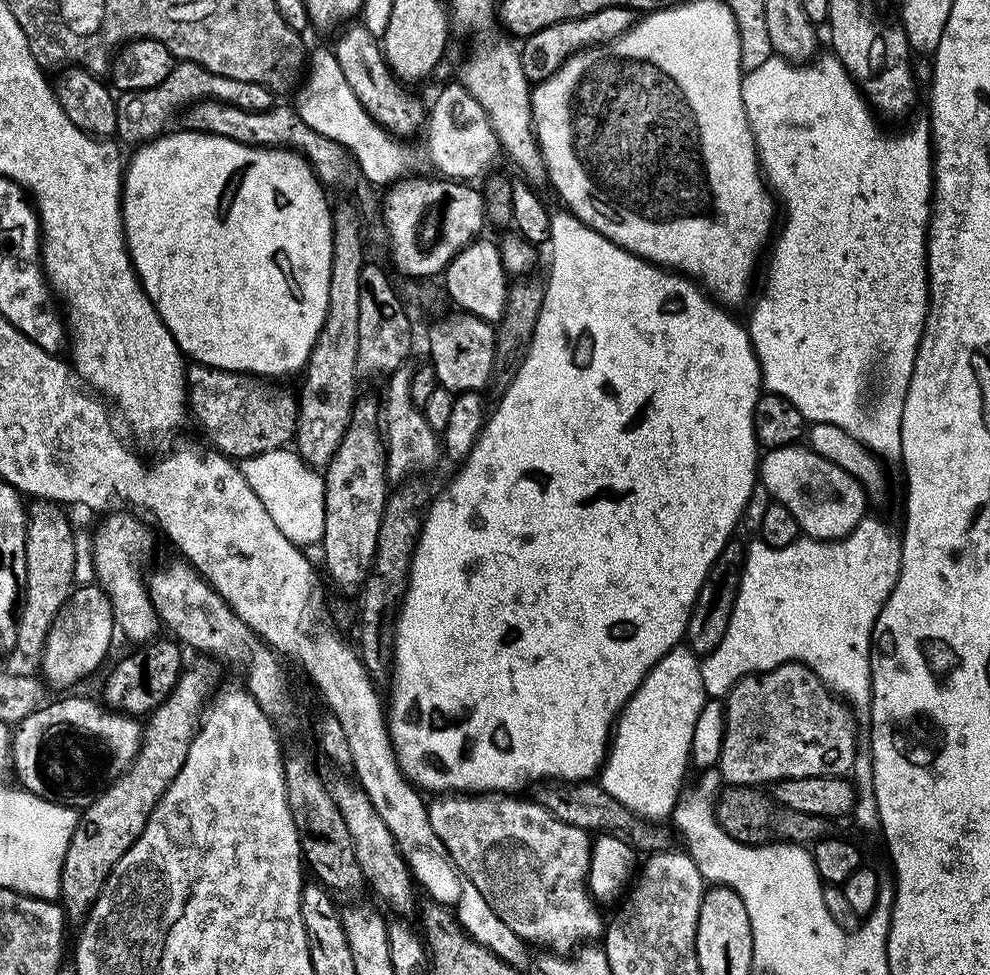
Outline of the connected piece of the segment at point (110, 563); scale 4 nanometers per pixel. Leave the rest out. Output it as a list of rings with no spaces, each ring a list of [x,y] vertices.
[[[116,510],[105,515],[100,529],[92,536],[92,550],[96,580],[116,613],[116,627],[135,642],[148,642],[161,631],[162,625],[152,600],[148,597],[145,573],[140,573],[140,559],[152,548],[152,536],[139,520],[139,515],[128,510]]]

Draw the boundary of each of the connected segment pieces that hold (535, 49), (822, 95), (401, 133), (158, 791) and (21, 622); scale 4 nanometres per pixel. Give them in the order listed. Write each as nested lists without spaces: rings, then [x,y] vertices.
[[[610,6],[610,10],[598,10],[598,14],[586,14],[582,18],[563,20],[554,26],[546,26],[546,30],[538,30],[538,34],[523,37],[522,55],[524,72],[533,81],[539,82],[554,74],[562,64],[574,53],[594,44],[608,44],[625,32],[631,30],[638,14],[634,10],[626,10],[622,6]]]
[[[773,54],[758,69],[744,72],[740,82],[746,118],[756,143],[756,159],[770,192],[784,203],[784,225],[772,244],[768,277],[752,308],[752,321],[747,321],[746,327],[748,337],[752,339],[752,348],[756,351],[756,360],[760,364],[760,379],[769,393],[791,404],[805,421],[838,426],[846,430],[850,438],[862,442],[885,461],[896,462],[902,454],[902,406],[906,402],[910,378],[914,374],[916,351],[924,333],[924,324],[928,320],[928,222],[932,219],[934,203],[930,128],[927,123],[912,124],[905,132],[892,132],[887,136],[875,120],[877,117],[868,101],[853,82],[852,75],[840,65],[835,56],[822,56],[815,62],[804,63],[785,60],[783,56]]]
[[[362,22],[349,23],[344,30],[345,32],[337,38],[336,44],[334,43],[334,51],[338,58],[338,66],[342,66],[342,78],[346,78],[350,90],[354,90],[354,98],[358,98],[358,102],[362,102],[362,106],[370,114],[374,123],[382,125],[388,133],[397,138],[408,138],[404,136],[414,135],[419,128],[421,131],[426,124],[426,104],[423,104],[418,97],[411,96],[404,89],[407,87],[392,75],[392,70],[389,68],[387,60],[384,59],[383,47],[378,43],[378,37],[372,34]]]
[[[200,658],[197,664],[189,663],[185,667],[162,706],[148,713],[142,728],[140,749],[132,765],[112,781],[94,803],[79,813],[66,858],[62,862],[59,899],[65,917],[71,923],[73,920],[76,926],[83,925],[92,903],[104,889],[104,881],[108,879],[112,867],[119,862],[122,854],[126,854],[126,850],[130,850],[130,846],[134,846],[162,794],[166,794],[170,782],[178,778],[178,770],[182,770],[186,754],[190,754],[190,742],[196,736],[206,705],[217,687],[215,663],[215,659]]]
[[[50,500],[35,501],[28,508],[26,530],[26,594],[18,618],[15,651],[24,656],[39,657],[44,651],[50,626],[58,610],[74,587],[75,535],[72,524],[61,505]]]

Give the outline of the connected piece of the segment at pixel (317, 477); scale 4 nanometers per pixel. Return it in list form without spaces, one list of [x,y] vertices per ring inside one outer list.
[[[281,447],[241,459],[240,472],[251,490],[262,501],[267,514],[286,538],[299,548],[319,545],[325,532],[325,482],[323,475],[310,468],[295,449]]]

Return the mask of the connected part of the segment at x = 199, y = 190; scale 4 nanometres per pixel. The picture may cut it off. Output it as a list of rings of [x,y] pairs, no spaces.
[[[179,130],[172,132],[169,136],[160,136],[149,139],[148,143],[139,145],[136,152],[126,164],[126,171],[122,177],[122,199],[120,201],[120,213],[124,219],[124,240],[128,243],[128,257],[132,260],[132,265],[136,267],[136,277],[140,279],[140,285],[150,298],[150,302],[156,308],[156,312],[162,318],[164,325],[170,330],[170,334],[176,340],[185,357],[191,358],[197,364],[208,364],[210,367],[219,368],[221,366],[238,366],[241,373],[248,373],[249,376],[259,378],[269,378],[268,376],[288,376],[291,372],[299,373],[307,365],[312,347],[316,345],[318,334],[326,322],[326,314],[330,306],[330,266],[332,265],[332,214],[333,209],[323,208],[320,205],[320,191],[322,185],[316,173],[312,171],[311,164],[295,150],[285,150],[278,148],[255,148],[253,144],[243,144],[234,142],[225,136],[211,136],[209,132],[193,132],[191,130]]]

